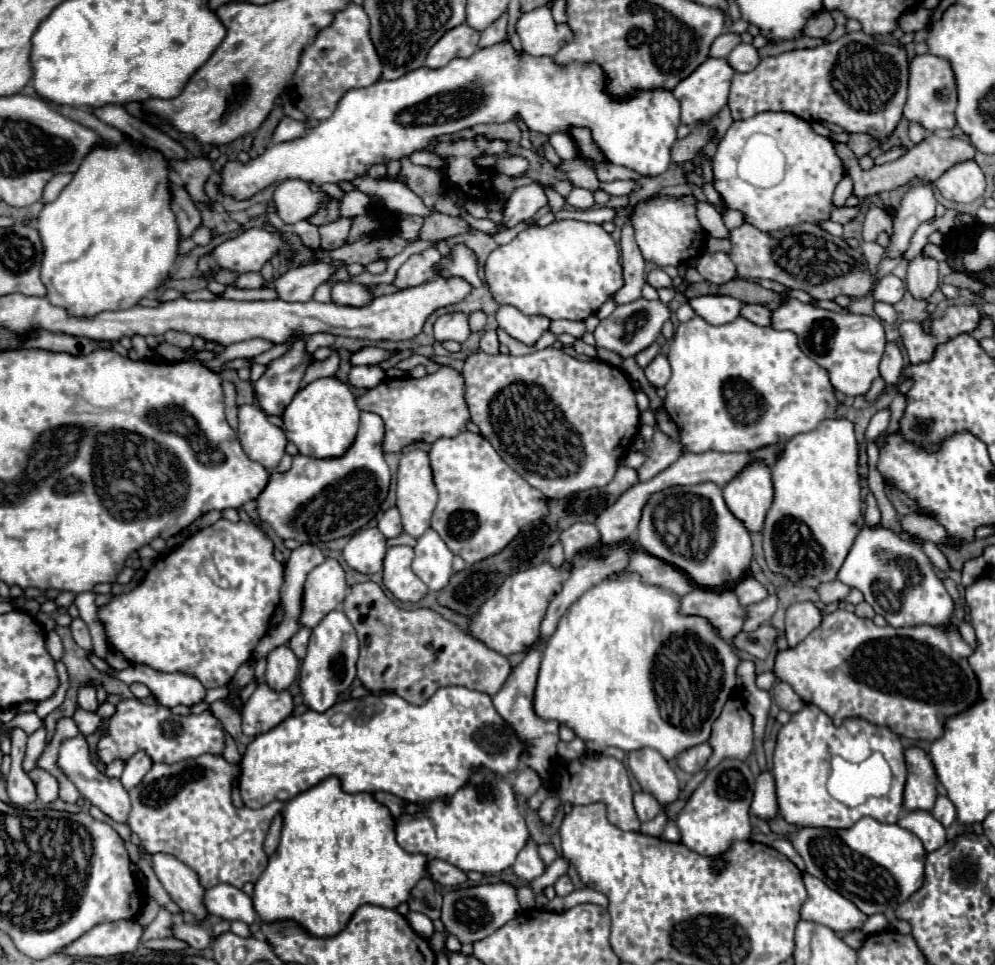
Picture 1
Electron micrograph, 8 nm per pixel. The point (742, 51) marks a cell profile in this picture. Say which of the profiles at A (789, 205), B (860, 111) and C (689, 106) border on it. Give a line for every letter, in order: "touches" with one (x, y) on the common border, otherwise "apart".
A: apart
B: touches (751, 70)
C: touches (730, 64)

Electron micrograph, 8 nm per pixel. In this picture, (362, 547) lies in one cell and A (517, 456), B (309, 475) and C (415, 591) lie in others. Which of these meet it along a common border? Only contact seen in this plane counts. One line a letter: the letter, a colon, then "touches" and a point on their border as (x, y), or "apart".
A: apart
B: touches (360, 529)
C: touches (383, 558)

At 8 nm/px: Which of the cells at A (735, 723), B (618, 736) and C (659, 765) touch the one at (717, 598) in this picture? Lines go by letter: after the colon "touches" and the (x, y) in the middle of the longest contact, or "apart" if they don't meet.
A: apart
B: touches (706, 618)
C: apart

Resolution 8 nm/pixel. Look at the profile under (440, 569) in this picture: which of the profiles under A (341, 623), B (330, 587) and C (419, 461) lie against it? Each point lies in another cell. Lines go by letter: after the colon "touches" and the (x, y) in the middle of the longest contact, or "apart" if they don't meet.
A: apart
B: apart
C: touches (423, 532)

